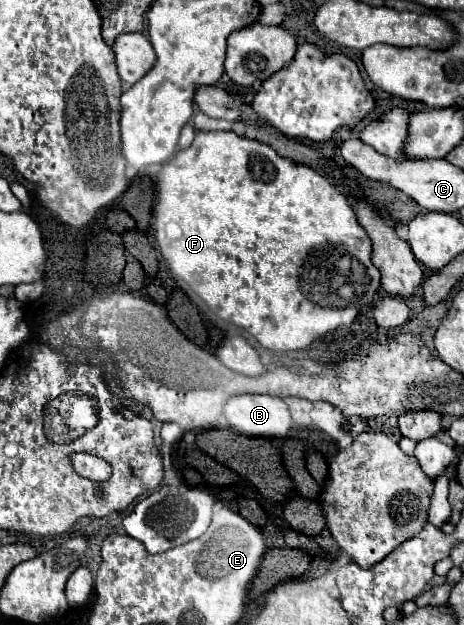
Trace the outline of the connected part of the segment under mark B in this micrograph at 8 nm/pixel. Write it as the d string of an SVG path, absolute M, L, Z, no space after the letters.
M238 395L226 401L224 417L228 425L248 437L288 437L292 429L290 409L280 397Z

